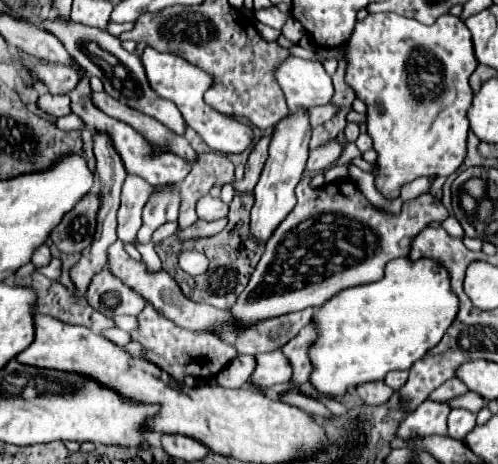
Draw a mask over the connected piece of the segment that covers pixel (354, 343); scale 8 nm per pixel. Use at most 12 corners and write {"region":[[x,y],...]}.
{"region":[[431,258],[315,312],[313,386],[409,370],[459,312]]}

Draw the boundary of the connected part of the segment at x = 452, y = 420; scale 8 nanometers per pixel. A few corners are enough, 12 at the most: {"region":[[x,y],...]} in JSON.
{"region":[[451,410],[449,436],[463,440],[475,428],[475,414]]}

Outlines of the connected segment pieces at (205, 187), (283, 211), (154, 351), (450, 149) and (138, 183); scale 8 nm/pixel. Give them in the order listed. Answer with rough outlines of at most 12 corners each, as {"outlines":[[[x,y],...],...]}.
{"outlines":[[[199,154],[181,184],[179,226],[195,224],[197,200],[237,184],[231,160]],[[305,110],[283,118],[253,190],[251,234],[265,242],[295,206],[309,158]],[[149,304],[133,340],[179,382],[219,374],[237,356],[209,332],[175,326]],[[369,14],[339,48],[377,190],[467,156],[467,26]],[[127,174],[117,212],[119,240],[131,242],[151,184]]]}

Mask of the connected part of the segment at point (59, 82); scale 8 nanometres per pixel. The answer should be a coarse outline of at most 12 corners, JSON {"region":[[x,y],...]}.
{"region":[[37,64],[31,72],[51,94],[71,92],[83,78],[77,68]]}

